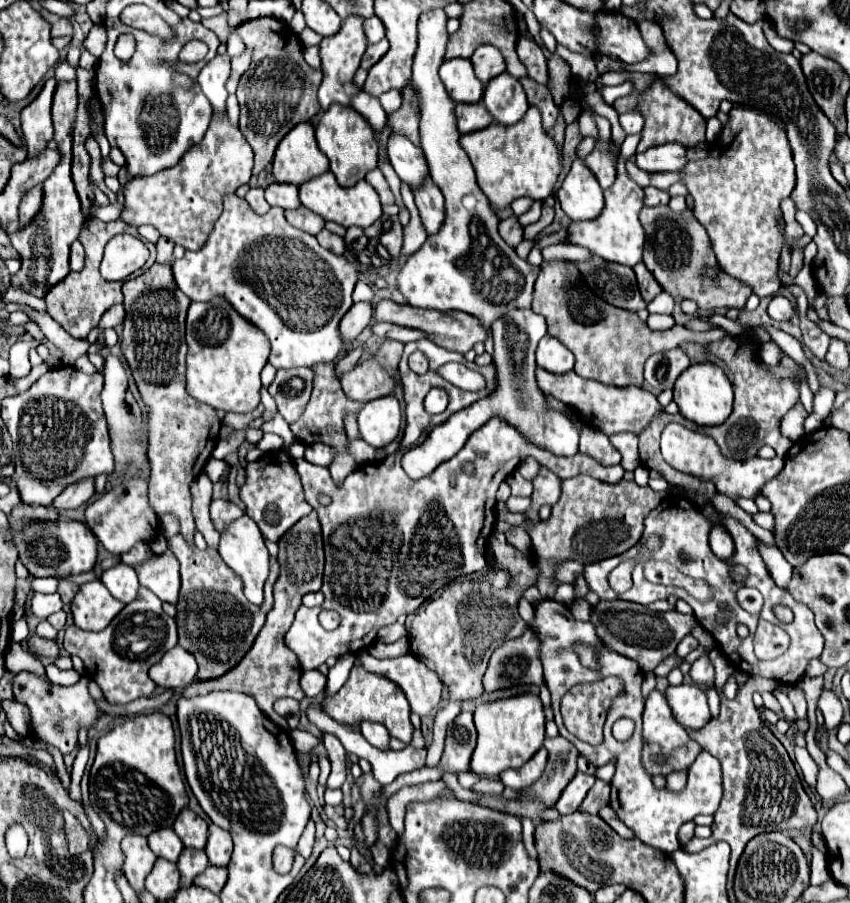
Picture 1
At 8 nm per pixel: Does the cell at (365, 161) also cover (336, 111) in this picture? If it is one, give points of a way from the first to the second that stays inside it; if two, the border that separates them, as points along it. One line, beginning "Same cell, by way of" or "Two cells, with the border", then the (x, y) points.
Same cell, by way of (345, 138)

